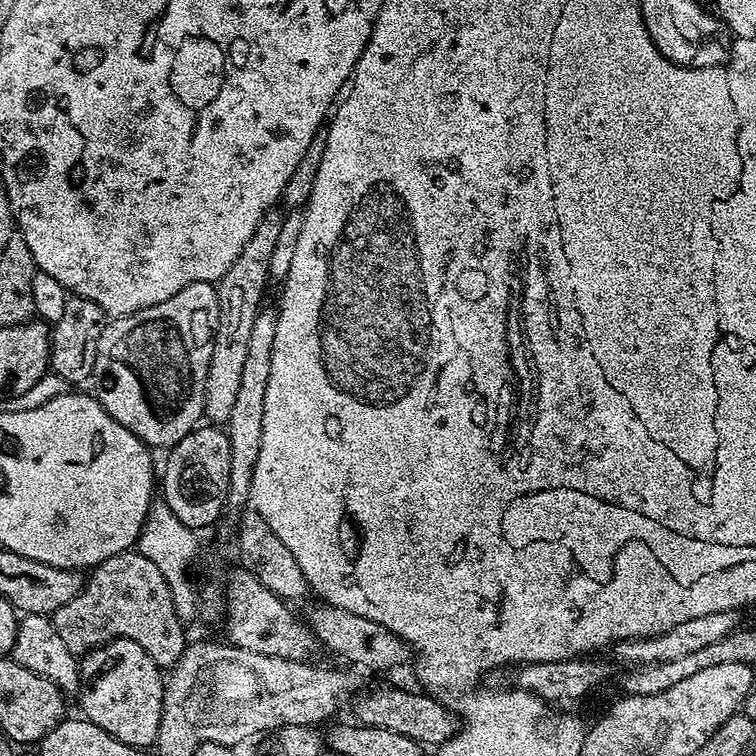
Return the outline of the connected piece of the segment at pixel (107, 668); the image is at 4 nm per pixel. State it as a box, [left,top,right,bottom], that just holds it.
[78,638,166,750]

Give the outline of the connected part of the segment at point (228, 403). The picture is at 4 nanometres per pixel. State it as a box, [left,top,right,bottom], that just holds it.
[206,207,285,425]

